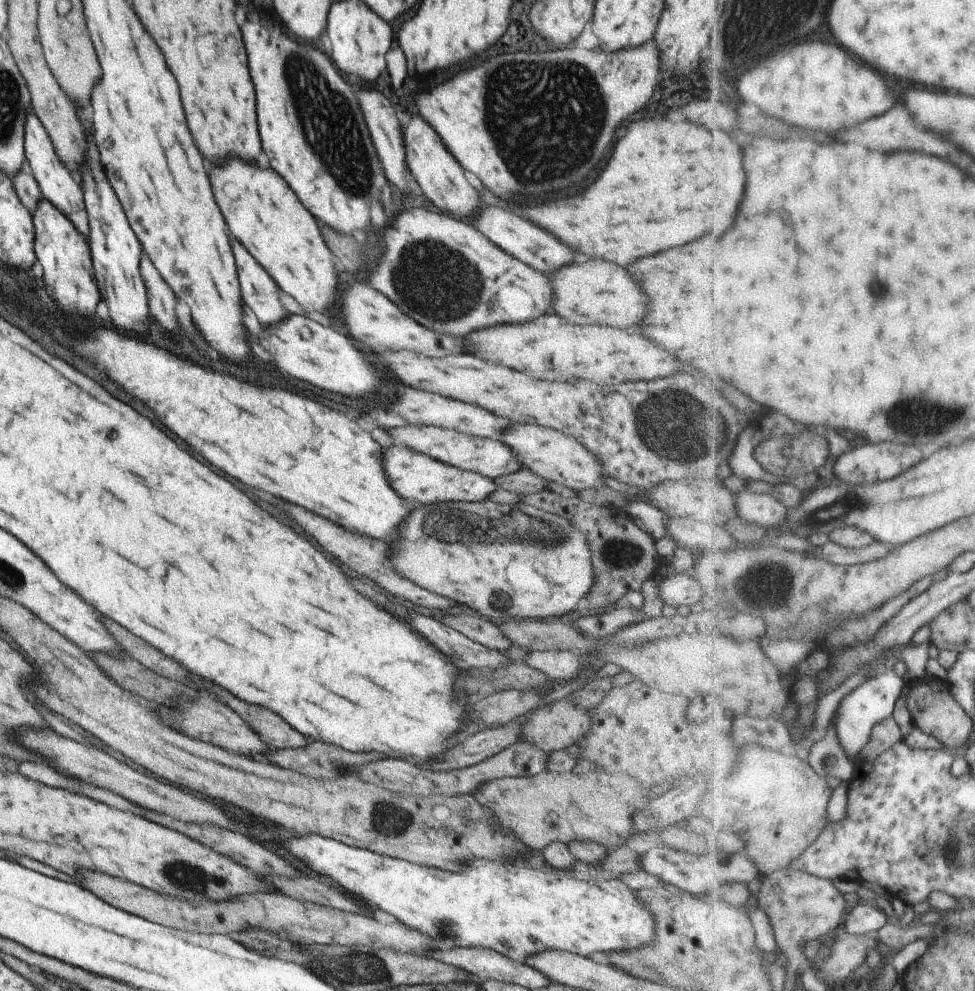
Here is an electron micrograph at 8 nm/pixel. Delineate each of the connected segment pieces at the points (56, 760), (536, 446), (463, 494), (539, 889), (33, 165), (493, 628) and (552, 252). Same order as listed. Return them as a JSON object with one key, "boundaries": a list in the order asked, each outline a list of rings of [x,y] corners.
{"boundaries":[[[[25,732],[21,734],[21,744],[25,744],[27,748],[31,750],[37,750],[39,754],[43,754],[45,758],[49,758],[53,764],[57,764],[61,770],[67,770],[69,774],[75,774],[79,780],[87,782],[87,784],[93,784],[97,788],[105,788],[105,790],[111,790],[113,794],[119,794],[123,796],[125,800],[133,802],[133,804],[139,804],[147,810],[153,810],[153,812],[161,812],[161,814],[167,814],[167,816],[173,816],[177,820],[183,820],[183,822],[207,822],[207,824],[215,824],[215,826],[221,826],[225,830],[237,830],[237,820],[227,814],[225,810],[221,810],[219,806],[203,800],[203,798],[197,798],[195,794],[191,792],[185,792],[181,788],[175,788],[171,784],[165,784],[161,780],[155,780],[153,776],[141,772],[141,770],[133,770],[131,766],[127,766],[125,762],[97,750],[97,748],[87,748],[83,744],[77,744],[69,738],[63,738],[63,736],[57,736],[53,732]]],[[[510,423],[501,430],[497,440],[509,448],[513,456],[517,456],[521,467],[527,468],[549,482],[557,482],[567,488],[599,489],[603,487],[603,468],[601,462],[589,450],[585,450],[579,442],[550,428],[531,424]]],[[[403,445],[381,448],[381,464],[383,464],[385,476],[391,484],[391,488],[397,492],[397,496],[411,505],[481,502],[481,500],[489,498],[491,492],[496,490],[496,484],[492,478],[444,465],[442,462],[429,458],[429,456],[413,452]]],[[[315,834],[287,840],[283,846],[295,858],[303,860],[313,872],[333,880],[349,896],[363,902],[369,909],[387,912],[405,928],[413,928],[431,938],[441,950],[483,947],[523,963],[527,956],[549,950],[585,957],[595,952],[639,950],[653,938],[652,912],[637,900],[634,891],[621,879],[592,877],[589,881],[577,880],[563,876],[552,868],[529,868],[495,860],[473,860],[469,864],[465,860],[459,864],[459,868],[436,869],[351,848]]],[[[31,106],[25,112],[24,157],[27,159],[27,164],[31,169],[31,176],[37,182],[43,198],[49,200],[49,204],[53,204],[53,208],[57,208],[73,224],[73,228],[77,228],[77,232],[81,232],[83,236],[86,236],[89,227],[81,185],[76,175],[69,172],[69,168],[65,168],[65,164],[61,164],[61,160],[57,160],[53,144],[51,144],[47,132],[41,126],[41,122],[31,110]]],[[[437,611],[435,620],[447,624],[451,630],[459,632],[461,636],[469,638],[471,642],[483,646],[483,648],[495,648],[495,650],[506,650],[511,644],[505,640],[503,632],[493,622],[484,620],[479,616],[472,616],[468,612],[460,615],[450,615],[447,611]]],[[[487,206],[485,210],[481,210],[471,224],[491,242],[500,248],[503,252],[509,254],[513,258],[520,260],[523,264],[537,269],[544,275],[551,274],[555,270],[559,270],[565,264],[573,262],[573,250],[569,246],[565,246],[561,240],[557,240],[555,236],[551,236],[549,232],[537,228],[535,224],[531,224],[529,220],[517,216],[515,212],[497,208],[497,206]]]]}

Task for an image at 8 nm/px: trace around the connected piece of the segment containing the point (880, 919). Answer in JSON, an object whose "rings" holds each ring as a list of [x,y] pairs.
{"rings":[[[868,901],[849,908],[844,923],[847,932],[859,936],[877,935],[886,924],[885,912],[879,910],[875,903],[870,905]]]}

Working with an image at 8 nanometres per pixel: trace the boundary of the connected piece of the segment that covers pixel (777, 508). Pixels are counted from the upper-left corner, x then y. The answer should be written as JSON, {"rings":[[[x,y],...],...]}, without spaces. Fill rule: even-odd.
{"rings":[[[743,489],[734,492],[737,515],[747,522],[766,527],[779,528],[789,516],[789,509],[771,493],[757,493]]]}

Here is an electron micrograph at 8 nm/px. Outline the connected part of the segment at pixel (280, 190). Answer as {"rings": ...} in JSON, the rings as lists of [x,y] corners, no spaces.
{"rings":[[[227,160],[221,166],[213,166],[209,172],[213,196],[229,232],[271,280],[295,300],[297,310],[303,308],[305,312],[329,314],[335,308],[339,268],[336,264],[331,266],[331,252],[325,246],[313,216],[305,212],[295,194],[285,188],[285,182],[275,172],[259,170],[259,166],[241,160]]]}

